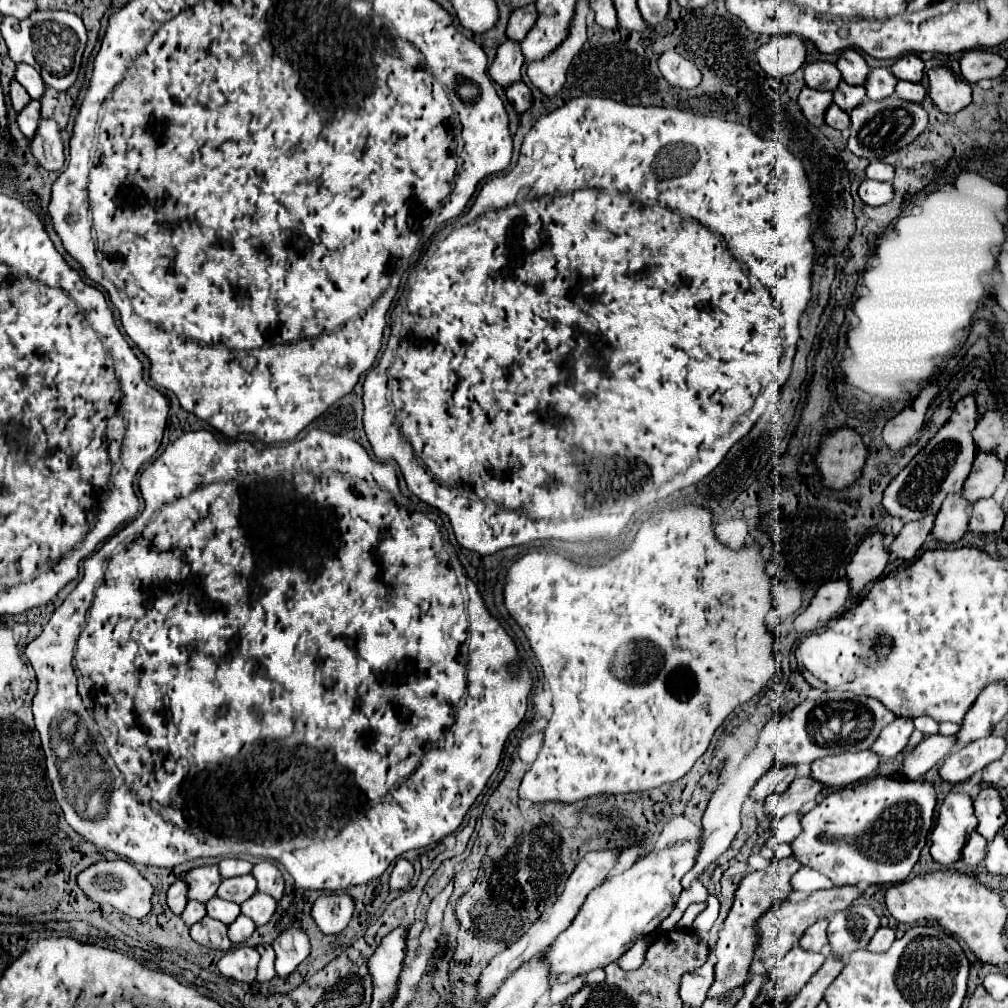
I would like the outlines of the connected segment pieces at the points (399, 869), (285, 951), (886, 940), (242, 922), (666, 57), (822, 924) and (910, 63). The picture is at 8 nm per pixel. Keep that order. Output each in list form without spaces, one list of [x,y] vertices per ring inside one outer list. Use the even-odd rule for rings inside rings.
[[[398,858],[396,864],[394,864],[394,870],[390,874],[390,888],[392,890],[402,890],[402,888],[410,886],[412,876],[414,876],[412,864],[408,860],[404,860],[404,858]]]
[[[288,928],[274,942],[276,952],[276,974],[288,976],[292,974],[300,962],[304,962],[310,954],[310,940],[304,930]]]
[[[880,926],[876,930],[876,934],[872,936],[872,940],[868,944],[868,950],[884,952],[884,950],[888,950],[892,946],[892,942],[894,942],[894,930],[890,926]]]
[[[238,916],[230,926],[228,926],[228,938],[232,944],[242,944],[252,932],[256,930],[256,924],[248,920],[246,916]]]
[[[664,52],[658,60],[658,68],[662,76],[676,88],[690,90],[690,88],[696,88],[702,80],[702,74],[696,68],[696,64],[682,58],[676,52]]]
[[[820,918],[820,922],[814,922],[812,928],[808,928],[804,932],[804,936],[800,938],[800,946],[806,948],[806,950],[826,950],[826,944],[828,944],[828,920],[826,918]]]
[[[904,54],[892,64],[892,74],[898,80],[920,82],[922,74],[924,74],[924,62],[916,54]]]

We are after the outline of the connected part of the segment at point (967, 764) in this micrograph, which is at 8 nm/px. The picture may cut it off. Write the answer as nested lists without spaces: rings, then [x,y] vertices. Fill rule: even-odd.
[[[988,736],[980,738],[976,742],[970,742],[962,750],[948,756],[940,768],[940,778],[950,784],[966,782],[972,774],[988,766],[990,762],[998,760],[1004,754],[1004,738],[1000,736]]]

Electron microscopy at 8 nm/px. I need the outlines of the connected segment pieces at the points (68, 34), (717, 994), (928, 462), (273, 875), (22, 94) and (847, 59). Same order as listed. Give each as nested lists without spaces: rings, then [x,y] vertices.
[[[38,10],[32,14],[32,18],[24,18],[24,20],[4,16],[2,36],[8,46],[8,56],[16,64],[24,62],[24,64],[30,64],[32,68],[38,68],[42,80],[54,90],[64,92],[76,82],[80,62],[82,62],[82,52],[86,46],[86,28],[76,14]]]
[[[784,858],[784,860],[774,860],[770,862],[770,866],[766,870],[760,872],[752,872],[748,874],[738,890],[736,890],[736,898],[732,904],[732,910],[728,914],[728,918],[724,920],[724,926],[720,928],[720,938],[718,944],[714,948],[714,954],[718,958],[714,972],[714,984],[708,990],[708,998],[722,998],[728,996],[732,990],[740,990],[746,986],[748,982],[748,968],[754,960],[754,946],[756,946],[756,920],[758,916],[762,916],[766,910],[770,910],[772,906],[780,904],[790,892],[790,876],[800,868],[800,862],[796,862],[794,858]]]
[[[972,394],[960,398],[948,422],[936,432],[936,436],[910,460],[910,464],[888,484],[884,490],[882,506],[902,520],[920,520],[928,514],[936,514],[942,506],[942,500],[948,492],[962,490],[972,462],[978,454],[976,442],[972,438],[972,430],[978,420],[978,406]]]
[[[270,860],[258,862],[252,870],[252,876],[258,880],[258,890],[264,894],[270,894],[276,902],[282,900],[284,894],[284,878],[282,872],[278,870],[278,866]]]
[[[12,80],[10,100],[12,100],[12,106],[14,106],[16,112],[18,112],[18,110],[24,110],[24,106],[28,106],[28,102],[30,102],[30,96],[26,94],[26,90],[24,90],[16,80]]]
[[[844,50],[836,60],[836,66],[842,74],[842,80],[848,84],[864,84],[870,72],[870,66],[856,50]]]

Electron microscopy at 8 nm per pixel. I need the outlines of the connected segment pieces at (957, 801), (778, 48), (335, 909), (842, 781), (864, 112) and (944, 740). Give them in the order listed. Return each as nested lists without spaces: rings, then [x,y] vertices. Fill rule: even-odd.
[[[950,792],[940,806],[938,822],[930,836],[932,858],[942,866],[954,864],[976,824],[972,796],[966,792]]]
[[[774,36],[768,44],[758,48],[756,56],[770,76],[790,76],[802,68],[806,60],[806,44],[798,36]]]
[[[322,894],[312,906],[312,918],[324,934],[342,932],[354,912],[354,900],[348,894]]]
[[[872,750],[848,752],[838,756],[828,756],[812,762],[810,776],[824,786],[848,786],[858,780],[866,780],[878,768],[878,756]]]
[[[898,96],[882,98],[882,100],[866,100],[850,112],[850,138],[848,148],[858,158],[882,160],[888,154],[896,152],[902,146],[914,142],[928,126],[928,114],[920,104],[906,102]]]
[[[928,736],[924,738],[912,752],[906,752],[904,766],[900,768],[900,774],[904,774],[908,780],[916,780],[924,772],[928,772],[938,760],[946,758],[950,750],[956,744],[956,736]]]

